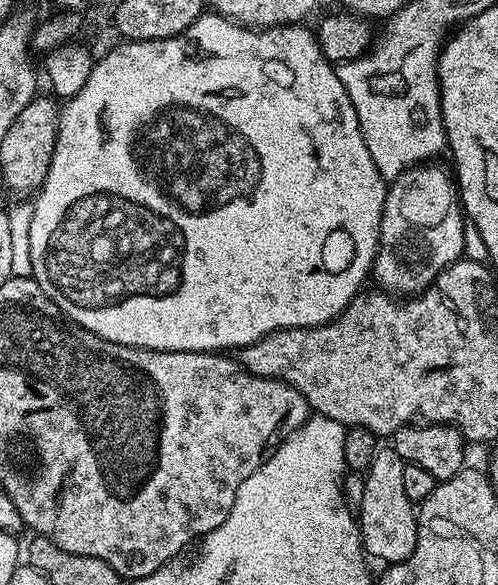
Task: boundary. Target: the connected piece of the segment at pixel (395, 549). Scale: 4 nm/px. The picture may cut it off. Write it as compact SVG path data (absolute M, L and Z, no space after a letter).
M392 447L379 448L378 453L372 459L369 469L365 470L366 482L360 486L363 502L356 508L356 524L362 532L362 548L371 558L379 557L382 563L403 561L412 555L416 547L416 535L418 534L418 518L416 516L415 502L408 499L404 492L404 467L406 462L400 459L400 455Z

